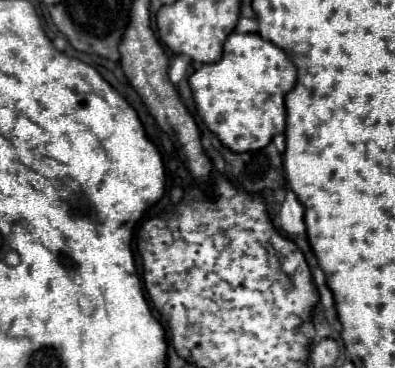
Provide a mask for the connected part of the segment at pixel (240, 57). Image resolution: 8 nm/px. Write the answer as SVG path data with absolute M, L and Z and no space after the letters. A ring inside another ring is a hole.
M232 31L224 43L222 57L216 63L206 63L200 69L196 69L188 77L196 111L206 123L206 127L232 151L244 153L244 151L256 151L266 147L274 135L284 133L286 127L286 107L284 97L292 91L296 85L296 67L286 57L286 53L276 47L274 43L262 39L258 33L236 33Z

